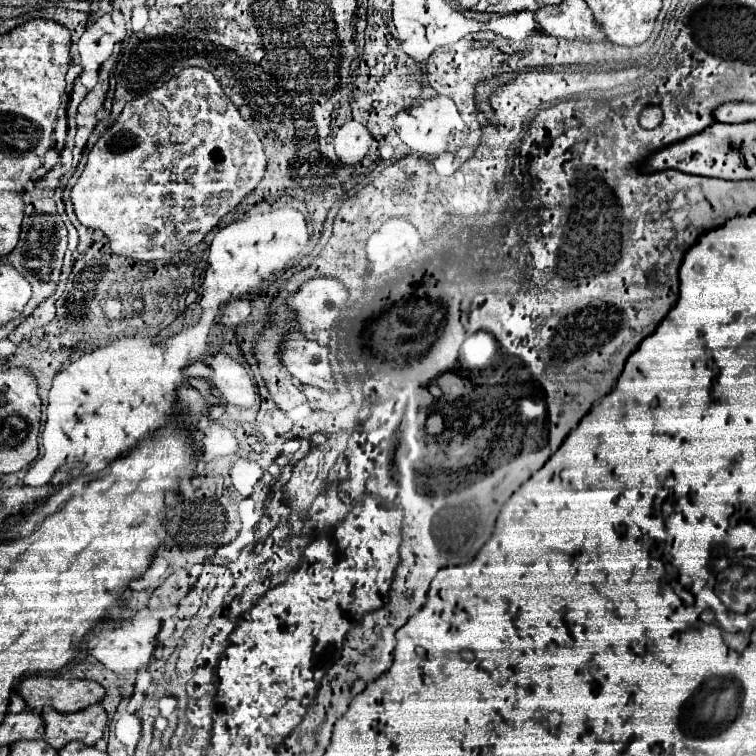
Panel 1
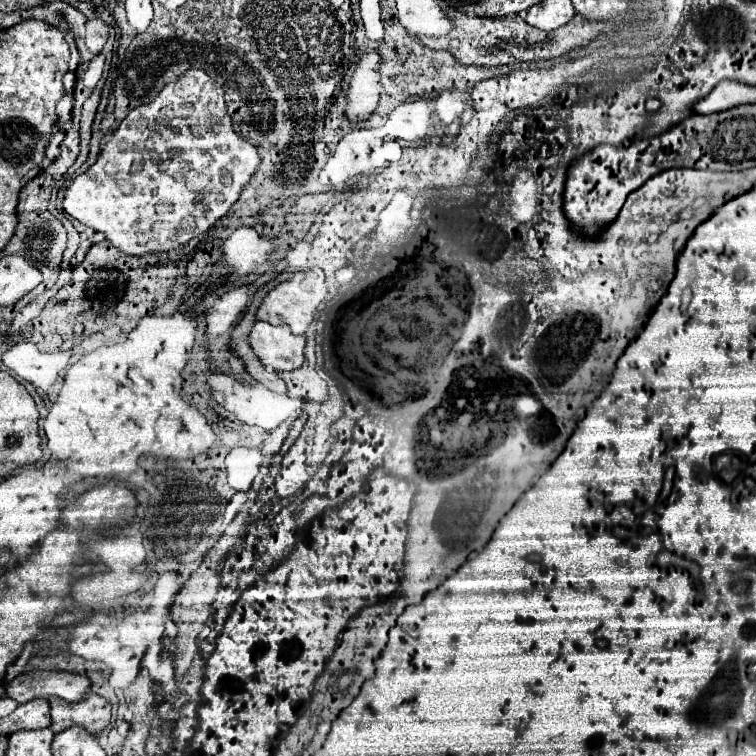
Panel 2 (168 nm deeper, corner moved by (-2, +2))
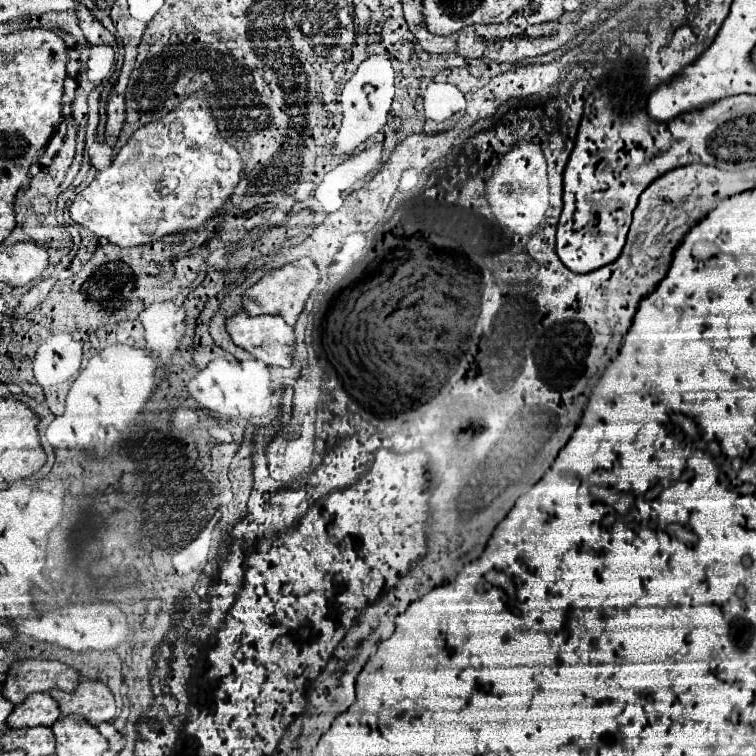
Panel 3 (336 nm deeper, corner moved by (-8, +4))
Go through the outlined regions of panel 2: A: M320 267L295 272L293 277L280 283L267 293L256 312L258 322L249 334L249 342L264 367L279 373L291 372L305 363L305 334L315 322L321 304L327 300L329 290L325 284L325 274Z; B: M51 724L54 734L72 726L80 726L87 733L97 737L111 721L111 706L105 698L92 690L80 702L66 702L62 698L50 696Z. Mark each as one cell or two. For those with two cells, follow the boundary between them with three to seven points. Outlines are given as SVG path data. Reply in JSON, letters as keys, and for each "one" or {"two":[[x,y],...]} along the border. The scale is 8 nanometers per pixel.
{"A":{"two":[[258,321],[264,320],[276,325],[285,325],[294,334]]},"B":"one"}

